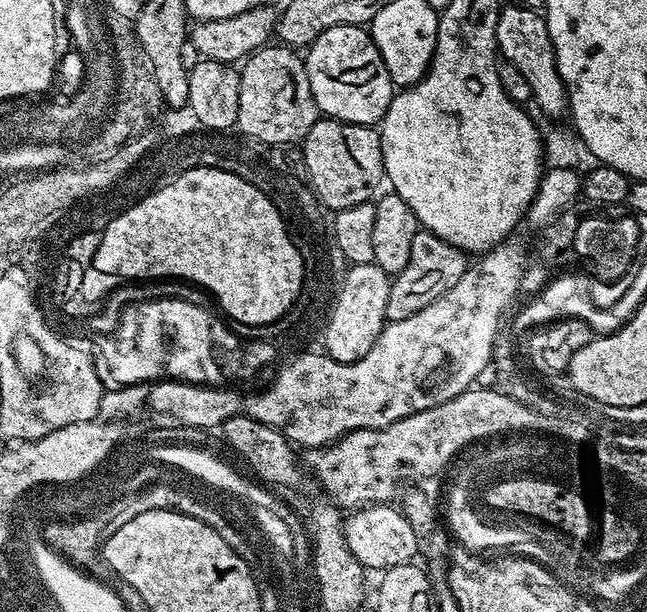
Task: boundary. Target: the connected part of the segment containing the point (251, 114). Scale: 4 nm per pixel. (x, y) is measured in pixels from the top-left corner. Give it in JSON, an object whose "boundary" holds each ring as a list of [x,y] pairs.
{"boundary":[[[265,46],[253,52],[243,61],[242,67],[239,69],[240,93],[238,94],[236,128],[250,140],[261,140],[264,144],[292,146],[303,141],[310,126],[316,124],[318,109],[314,102],[314,94],[310,94],[310,78],[308,71],[304,69],[304,60],[296,57],[299,55],[287,46],[272,47]]]}

